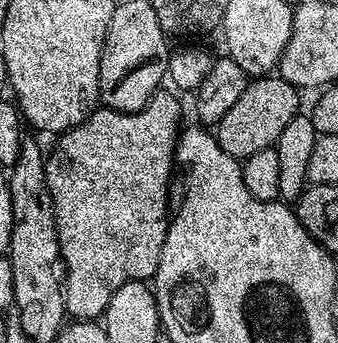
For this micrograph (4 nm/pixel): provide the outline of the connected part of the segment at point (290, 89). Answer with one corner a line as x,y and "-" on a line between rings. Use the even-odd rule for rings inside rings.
267,74
251,79
232,110
228,110
228,114
218,120
218,144
239,162
244,161
259,150
275,147
280,134
288,127
288,122
292,122
292,118
299,115
299,112
299,89
288,83
283,76

